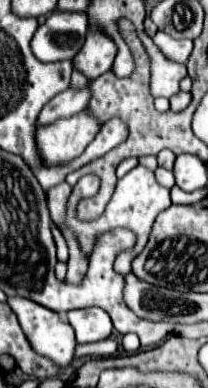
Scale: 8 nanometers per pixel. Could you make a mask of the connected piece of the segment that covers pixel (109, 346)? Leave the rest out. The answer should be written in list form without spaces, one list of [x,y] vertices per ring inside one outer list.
[[[109,337],[103,341],[89,343],[89,344],[78,344],[75,349],[74,357],[80,358],[84,356],[95,356],[95,357],[108,357],[115,354],[117,351],[118,344],[114,338]]]

